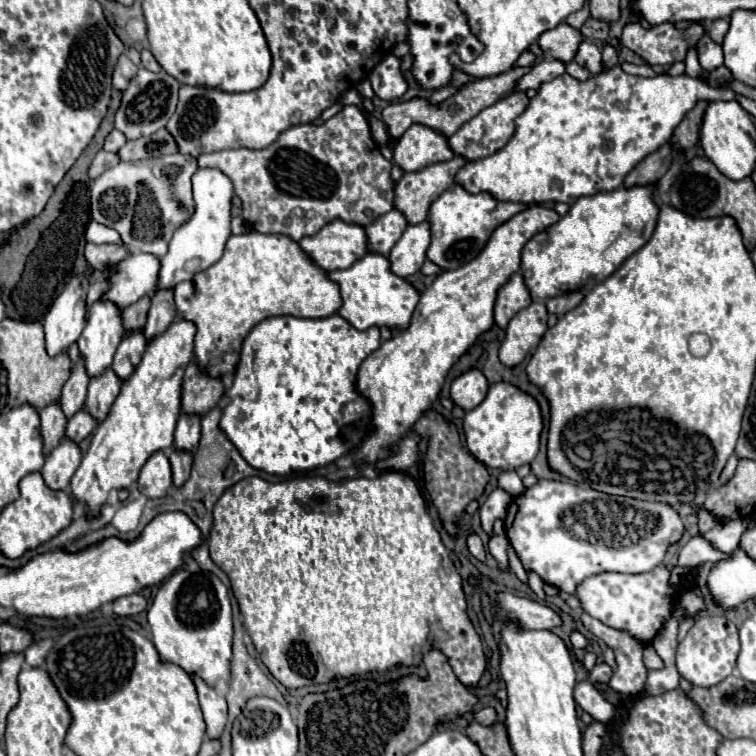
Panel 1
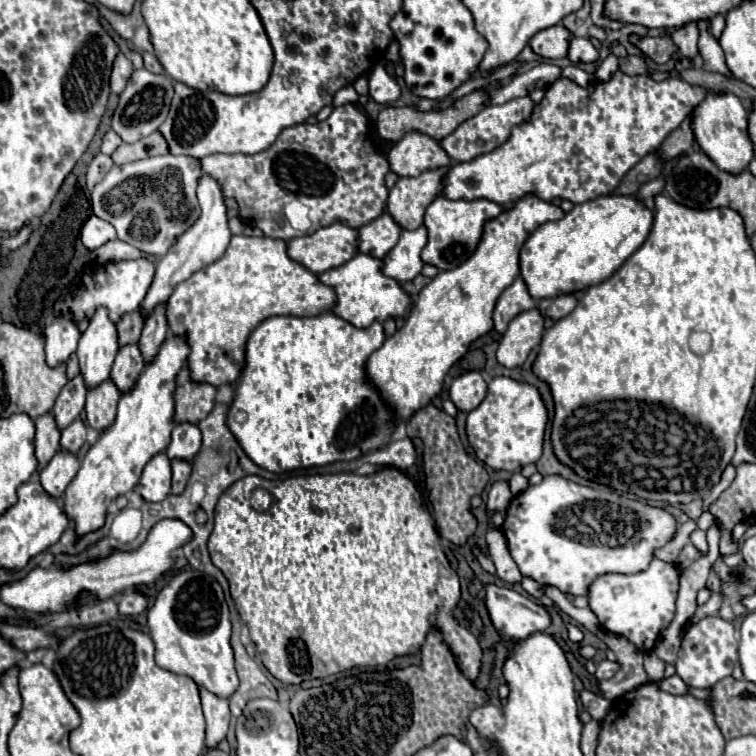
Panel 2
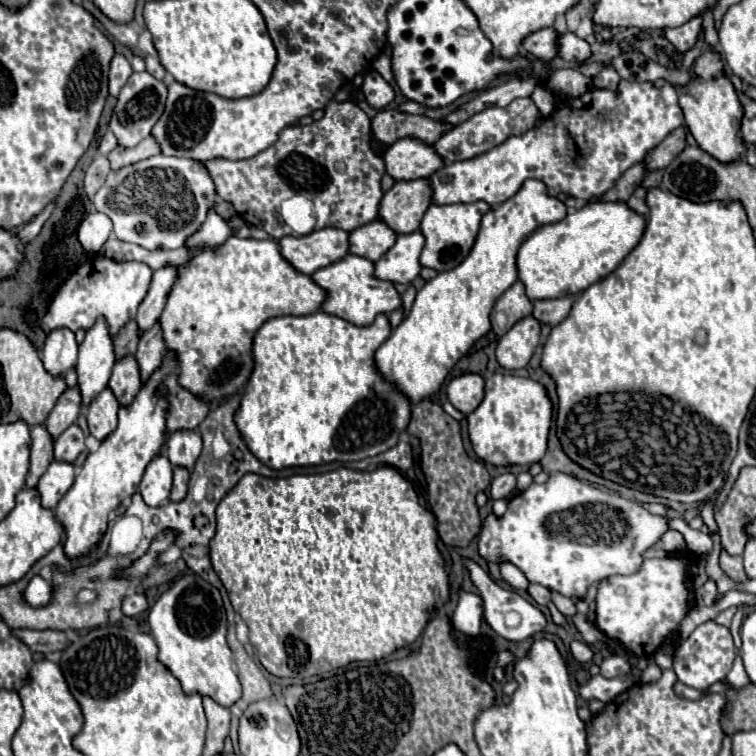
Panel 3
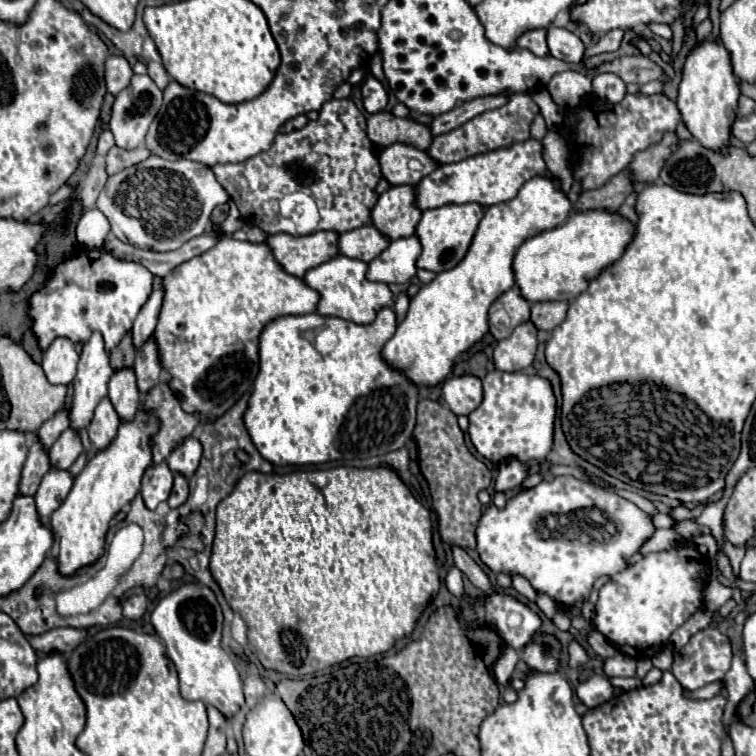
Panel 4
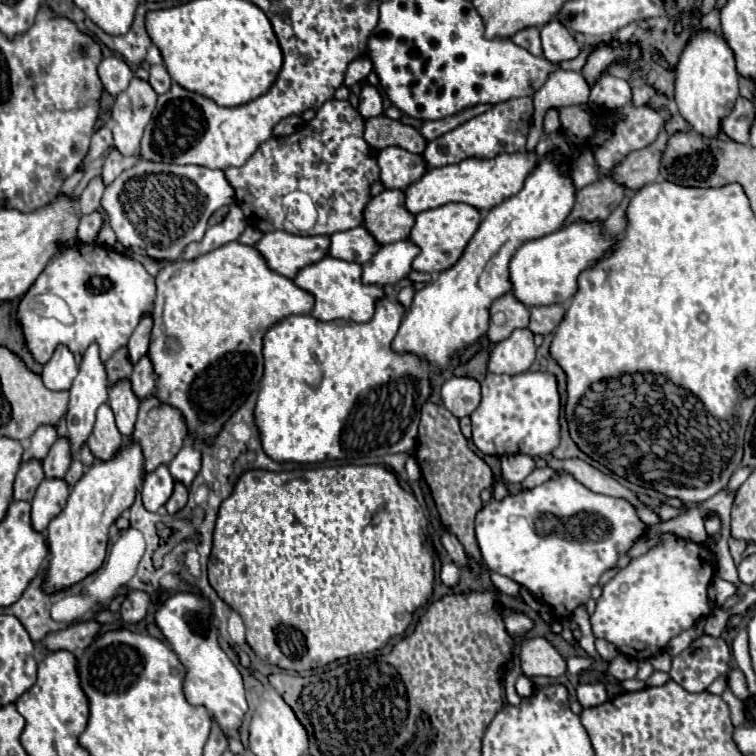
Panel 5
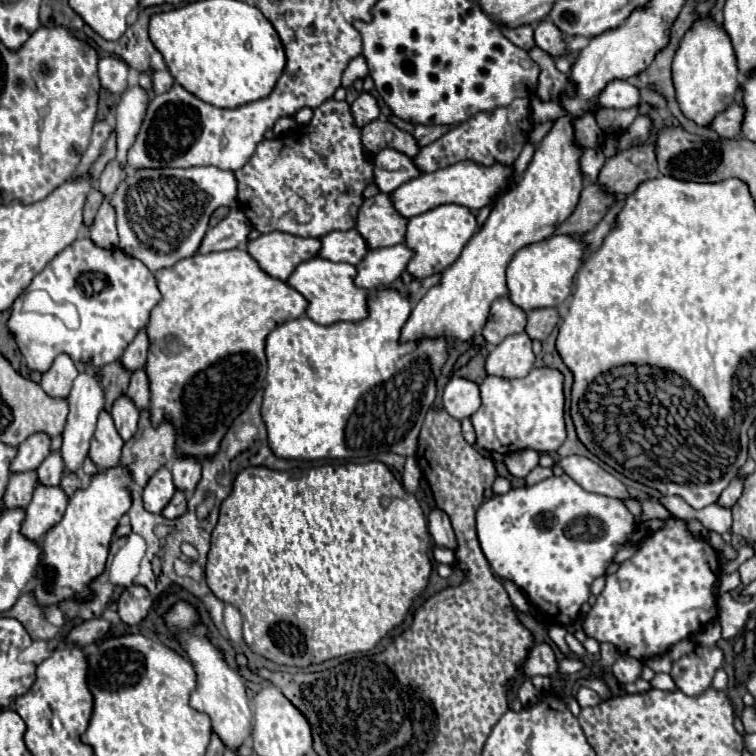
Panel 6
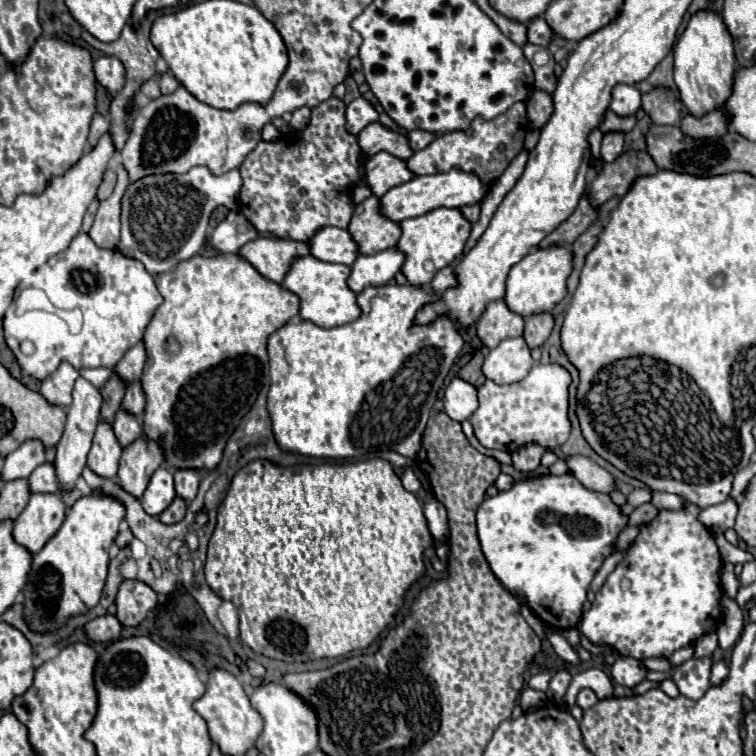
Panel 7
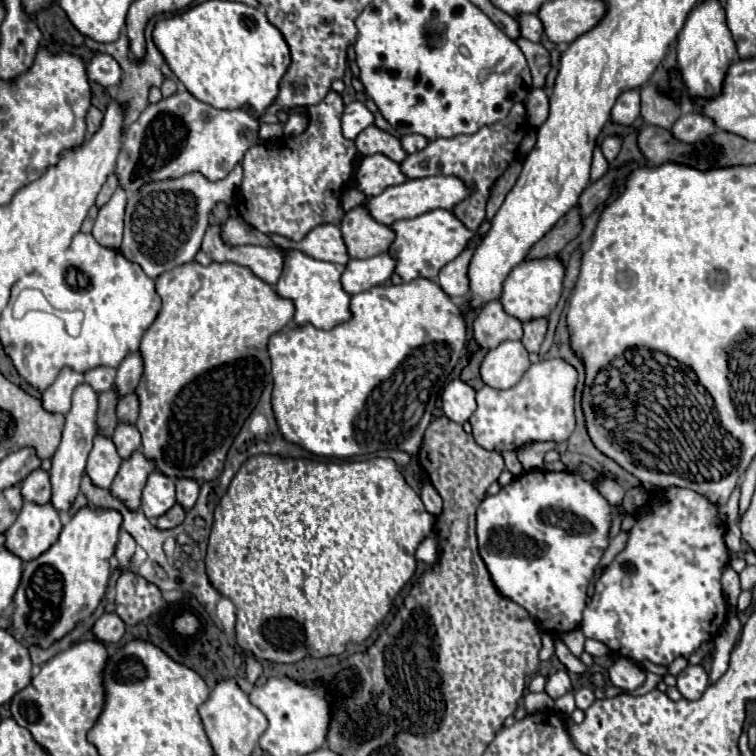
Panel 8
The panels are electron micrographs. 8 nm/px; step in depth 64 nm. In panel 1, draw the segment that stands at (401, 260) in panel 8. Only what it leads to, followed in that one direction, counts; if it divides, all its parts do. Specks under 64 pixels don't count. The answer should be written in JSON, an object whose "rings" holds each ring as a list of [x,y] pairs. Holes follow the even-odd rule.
{"rings":[[[454,186],[438,196],[438,200],[430,206],[428,222],[432,230],[432,242],[428,246],[426,258],[432,260],[442,270],[454,270],[470,262],[484,248],[492,230],[524,210],[526,204],[520,202],[498,202],[490,194],[468,194],[464,188]]]}

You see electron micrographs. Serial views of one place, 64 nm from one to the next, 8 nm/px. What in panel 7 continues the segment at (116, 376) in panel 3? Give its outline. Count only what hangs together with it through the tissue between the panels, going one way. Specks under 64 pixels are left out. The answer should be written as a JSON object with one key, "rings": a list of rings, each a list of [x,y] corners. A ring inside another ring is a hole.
{"rings":[[[124,410],[116,412],[116,420],[114,420],[112,430],[114,430],[114,436],[116,436],[116,440],[120,442],[122,448],[126,448],[128,444],[132,444],[132,440],[138,440],[142,436],[140,422]]]}

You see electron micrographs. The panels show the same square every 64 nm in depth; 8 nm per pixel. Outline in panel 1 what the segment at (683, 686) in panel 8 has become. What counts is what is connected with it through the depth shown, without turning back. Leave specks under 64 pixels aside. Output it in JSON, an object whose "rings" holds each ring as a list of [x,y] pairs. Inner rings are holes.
{"rings":[[[706,614],[696,620],[696,624],[688,630],[686,638],[680,642],[676,652],[676,668],[680,676],[694,686],[714,686],[734,672],[738,650],[738,628],[726,616]]]}

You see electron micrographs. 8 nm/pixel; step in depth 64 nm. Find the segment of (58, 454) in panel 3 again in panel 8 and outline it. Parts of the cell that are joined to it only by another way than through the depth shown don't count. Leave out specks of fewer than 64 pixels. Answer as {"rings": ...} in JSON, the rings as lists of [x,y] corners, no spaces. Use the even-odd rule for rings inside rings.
{"rings":[[[42,468],[28,474],[28,478],[20,484],[20,496],[32,504],[46,504],[50,500],[50,494],[50,478]]]}

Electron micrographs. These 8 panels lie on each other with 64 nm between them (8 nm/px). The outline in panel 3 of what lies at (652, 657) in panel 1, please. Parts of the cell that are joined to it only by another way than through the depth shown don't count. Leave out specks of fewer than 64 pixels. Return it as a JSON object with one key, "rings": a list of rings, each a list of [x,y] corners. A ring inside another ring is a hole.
{"rings":[[[648,658],[648,668],[642,672],[642,682],[656,682],[660,678],[662,670],[652,662],[652,658]]]}

